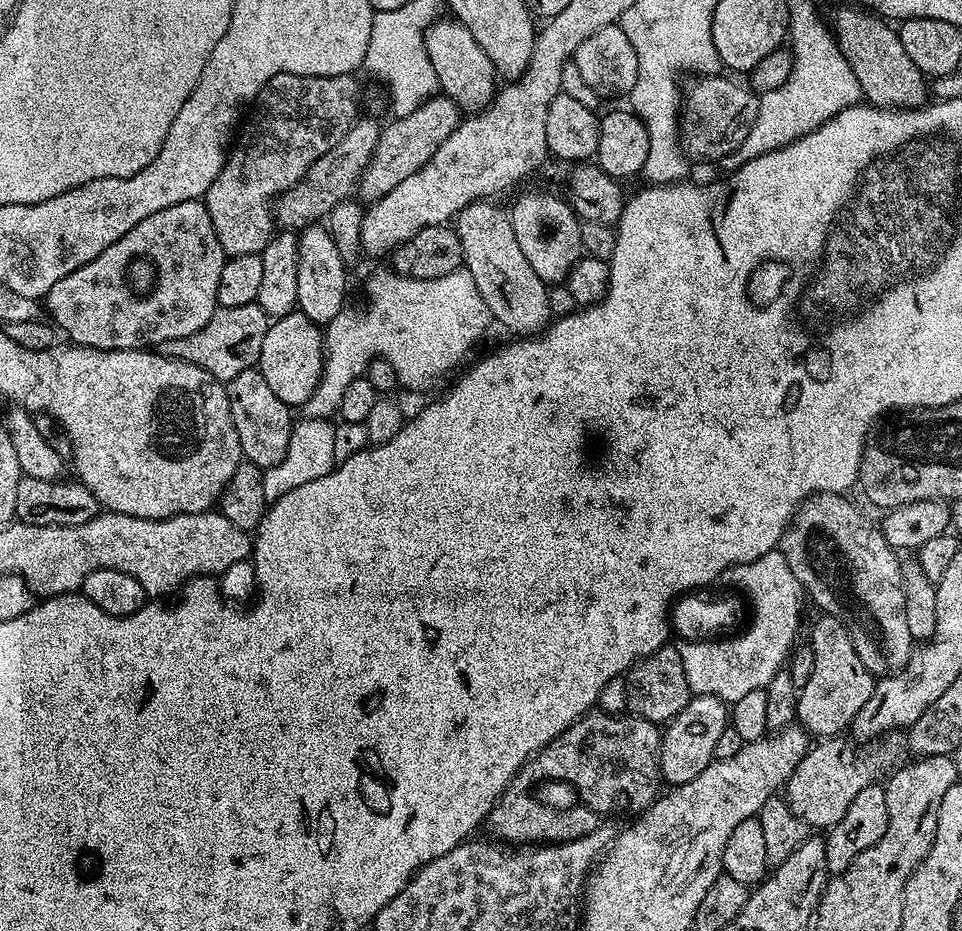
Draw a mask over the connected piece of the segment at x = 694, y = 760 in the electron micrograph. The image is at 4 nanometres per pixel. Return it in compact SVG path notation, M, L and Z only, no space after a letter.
M693 695L692 701L673 720L669 720L660 738L660 775L668 786L679 786L698 778L713 761L714 746L722 730L730 727L730 708L716 696Z

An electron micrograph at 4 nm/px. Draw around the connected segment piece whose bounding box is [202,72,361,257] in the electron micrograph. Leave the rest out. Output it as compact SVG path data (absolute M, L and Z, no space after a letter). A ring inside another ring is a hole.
M278 74L274 78L270 78L266 82L266 86L259 94L256 95L254 103L251 105L250 112L253 116L249 118L243 125L242 131L239 133L240 145L233 147L228 153L228 159L224 161L222 170L218 174L218 178L214 178L214 182L210 182L210 190L202 198L202 202L208 207L210 214L210 222L214 222L214 230L218 234L218 242L222 246L225 257L241 256L242 254L259 254L264 251L264 247L271 242L274 235L274 205L281 194L286 190L290 190L295 186L304 175L310 170L310 166L314 166L314 162L318 162L318 158L322 158L322 154L326 154L326 150L334 150L334 146L338 146L338 142L342 142L342 138L346 138L346 134L356 125L360 112L360 84L356 81L355 75L350 76L299 76L298 74Z

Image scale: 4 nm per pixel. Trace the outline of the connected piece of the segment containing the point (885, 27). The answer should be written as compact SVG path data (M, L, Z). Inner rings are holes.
M859 6L844 8L836 16L834 23L836 45L842 50L850 70L854 70L854 78L858 78L858 86L863 99L873 108L923 108L930 100L930 84L924 73L910 62L910 54L902 47L900 33L887 19L881 18L871 11Z

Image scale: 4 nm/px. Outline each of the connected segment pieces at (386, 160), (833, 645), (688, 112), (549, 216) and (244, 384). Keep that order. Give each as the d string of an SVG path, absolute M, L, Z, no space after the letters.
M438 94L412 112L392 119L396 120L383 125L378 146L360 179L358 196L368 206L390 194L390 190L410 178L410 174L418 174L418 170L422 170L422 166L434 158L434 150L438 150L438 146L442 146L442 142L446 142L446 138L450 138L450 134L454 134L454 130L462 123L462 109L447 96Z
M827 614L817 615L817 620L812 624L812 640L810 646L814 650L814 671L806 681L806 686L799 689L796 702L796 720L799 727L816 738L836 738L847 733L852 727L854 718L862 706L866 706L870 694L874 690L876 680L872 672L862 666L862 658L858 658L858 650L854 650L854 642L848 633L848 627L837 616Z
M701 75L693 79L692 85L687 85L682 96L682 111L679 119L679 138L682 141L683 151L687 153L693 161L714 160L720 162L724 156L729 155L742 146L746 139L746 134L754 126L755 119L758 118L760 96L753 92L751 87L735 84L727 75Z
M524 192L510 207L510 219L518 246L526 254L526 262L534 266L534 274L549 286L560 286L567 281L572 268L582 258L581 219L567 199L551 196L548 192Z
M259 367L242 370L238 378L227 381L230 414L234 422L234 430L238 430L238 442L243 459L250 464L257 464L262 469L278 466L286 458L292 437L293 409L266 383L262 378Z

